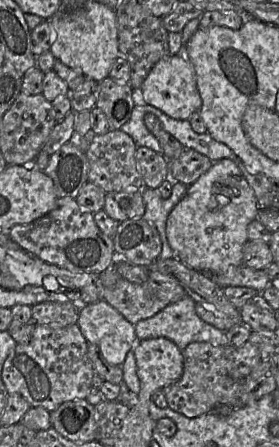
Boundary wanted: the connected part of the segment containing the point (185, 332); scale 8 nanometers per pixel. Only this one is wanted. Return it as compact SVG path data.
M186 295L182 299L167 305L154 316L137 322L135 332L138 340L164 337L175 343L182 351L192 342L207 342L221 346L231 345L226 332L203 321L198 316L195 305L196 302L189 295Z

